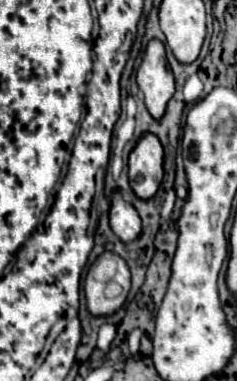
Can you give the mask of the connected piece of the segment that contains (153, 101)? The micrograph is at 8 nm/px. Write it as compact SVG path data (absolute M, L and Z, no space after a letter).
M151 39L145 47L143 61L137 69L137 85L145 95L145 105L155 119L161 119L167 101L175 93L175 81L167 63L165 45L159 39Z

